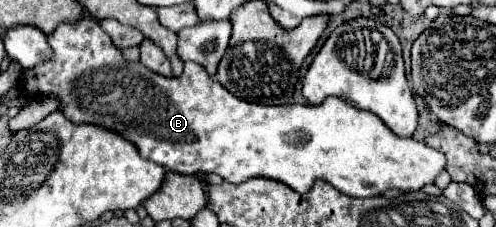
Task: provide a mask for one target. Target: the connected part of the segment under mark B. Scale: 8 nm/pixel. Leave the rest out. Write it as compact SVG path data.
M81 19L79 23L61 23L55 33L49 35L49 45L53 49L53 59L51 61L45 61L43 65L39 65L37 69L29 69L25 71L23 75L23 85L21 89L29 95L59 95L61 99L61 111L65 113L65 117L73 123L93 123L93 125L99 125L99 127L105 127L105 129L111 129L111 131L117 131L121 133L123 137L127 137L129 141L133 141L141 153L141 157L149 159L149 161L155 161L159 165L163 165L165 169L169 171L177 171L177 173L185 173L185 175L193 175L193 173L217 173L221 175L223 179L231 181L231 183L241 183L241 181L247 181L249 177L267 177L267 179L275 179L275 181L281 181L285 185L289 185L291 189L295 189L297 193L307 193L313 185L315 179L325 179L327 183L331 183L333 187L337 187L339 191L347 193L347 195L353 195L353 197L375 197L375 195L381 195L383 191L387 189L401 189L401 191L421 191L425 185L433 183L435 177L445 171L445 155L421 141L415 141L415 139L403 139L399 135L393 135L389 131L389 127L375 115L375 113L369 113L369 111L363 111L363 109L357 109L349 103L345 103L343 99L339 97L327 97L321 105L277 105L277 107L265 107L265 105L255 105L255 103L247 103L243 99L237 99L235 95L231 95L225 87L221 87L221 83L211 77L201 65L189 61L185 65L185 71L183 75L177 79L177 77L163 77L163 75L157 75L153 71L149 71L147 67L143 67L141 63L127 63L121 55L121 51L111 43L109 35L99 27L97 19Z

